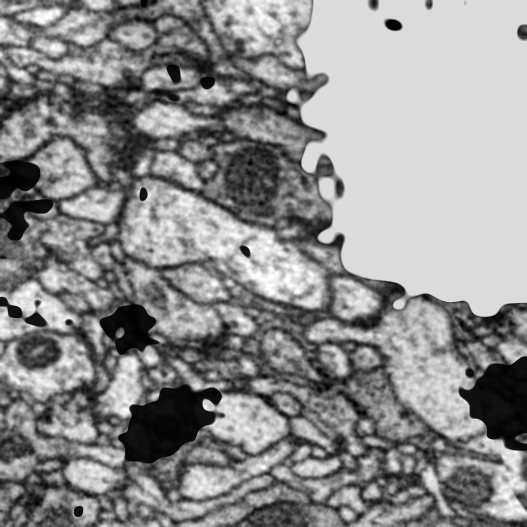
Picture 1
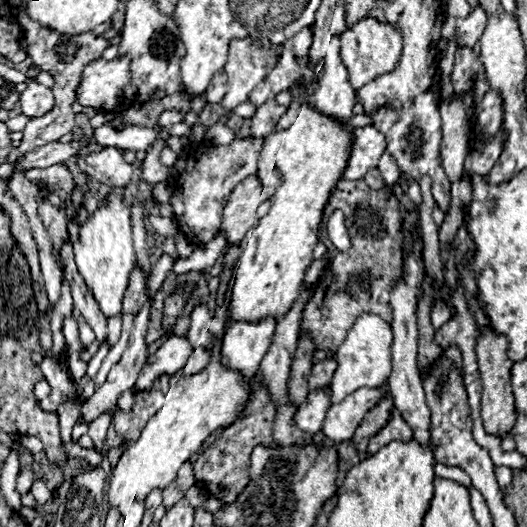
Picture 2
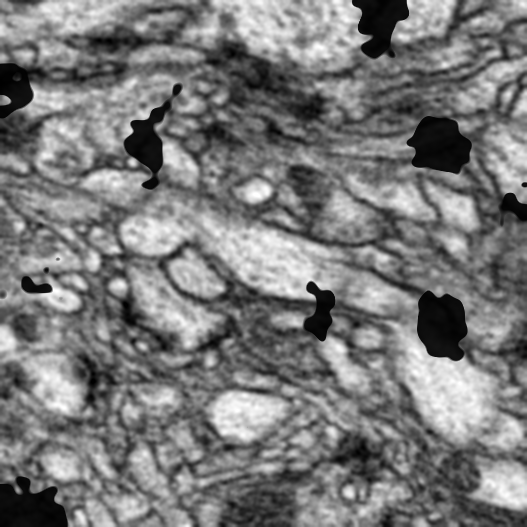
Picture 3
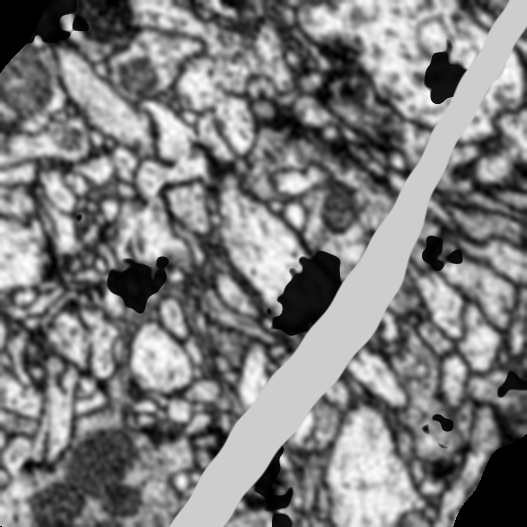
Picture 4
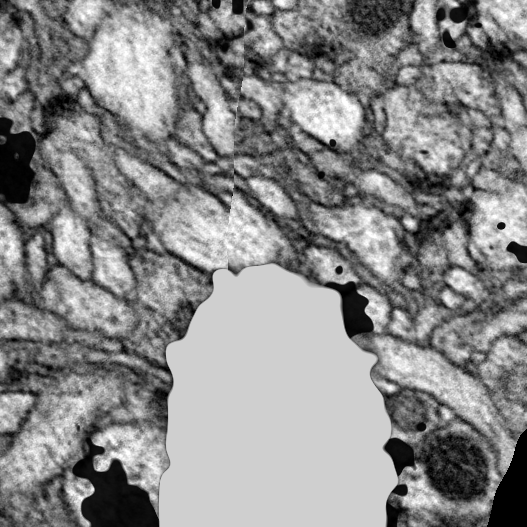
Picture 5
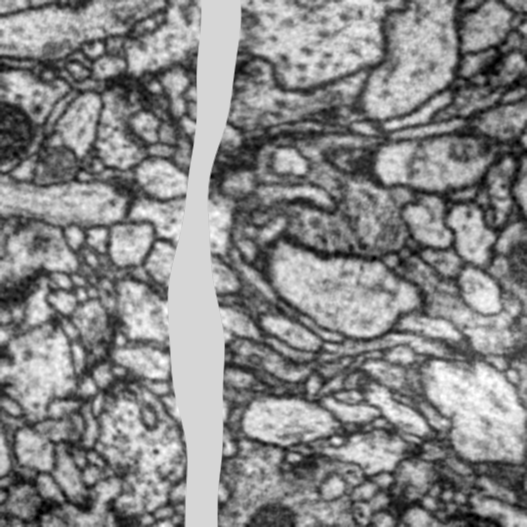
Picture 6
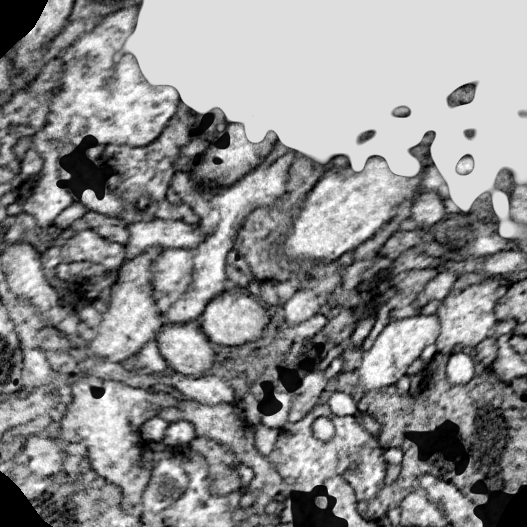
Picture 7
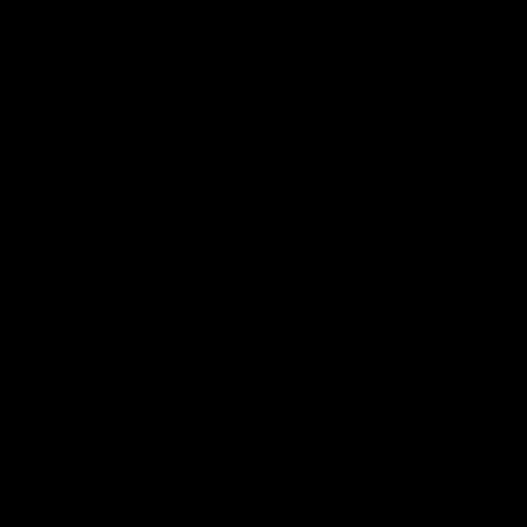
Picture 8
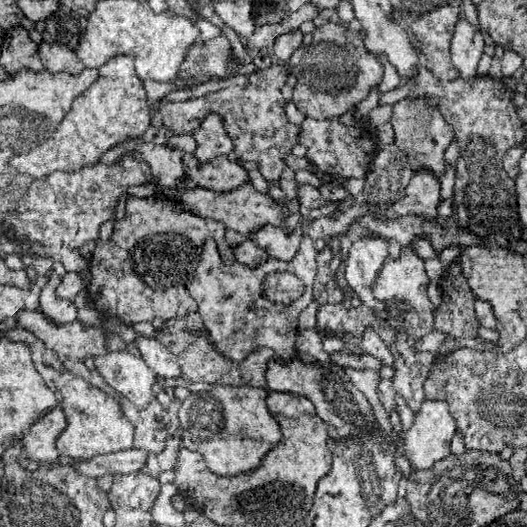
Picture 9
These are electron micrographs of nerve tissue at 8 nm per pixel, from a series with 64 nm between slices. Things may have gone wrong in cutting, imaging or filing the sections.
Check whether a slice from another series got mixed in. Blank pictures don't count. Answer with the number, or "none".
9

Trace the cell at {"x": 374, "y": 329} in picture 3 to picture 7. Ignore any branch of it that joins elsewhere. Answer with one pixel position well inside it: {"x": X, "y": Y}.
{"x": 429, "y": 212}

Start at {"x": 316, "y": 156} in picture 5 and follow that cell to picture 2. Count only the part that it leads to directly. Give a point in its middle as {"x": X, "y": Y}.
{"x": 135, "y": 298}

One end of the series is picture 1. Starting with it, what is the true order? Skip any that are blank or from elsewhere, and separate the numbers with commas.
1, 2, 3, 4, 5, 6, 7

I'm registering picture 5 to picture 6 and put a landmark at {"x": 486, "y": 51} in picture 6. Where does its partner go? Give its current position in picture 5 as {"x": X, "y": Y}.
{"x": 9, "y": 388}

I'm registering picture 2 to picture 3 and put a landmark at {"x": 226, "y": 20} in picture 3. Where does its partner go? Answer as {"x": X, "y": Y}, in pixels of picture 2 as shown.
{"x": 491, "y": 202}

